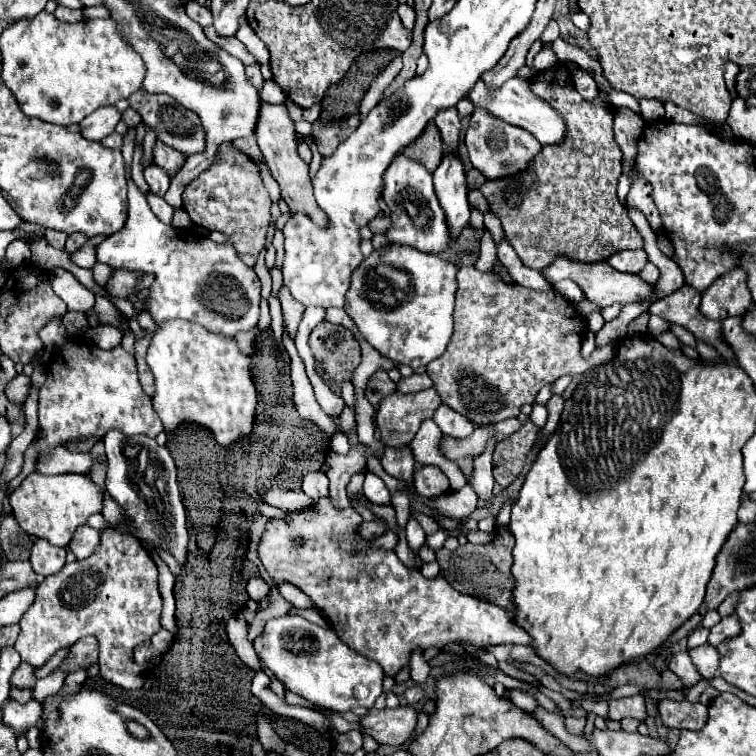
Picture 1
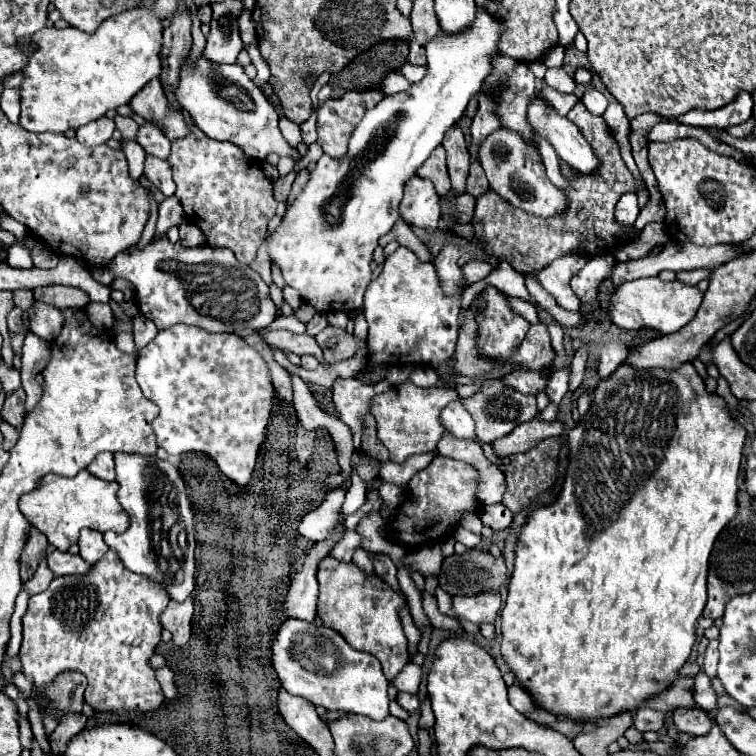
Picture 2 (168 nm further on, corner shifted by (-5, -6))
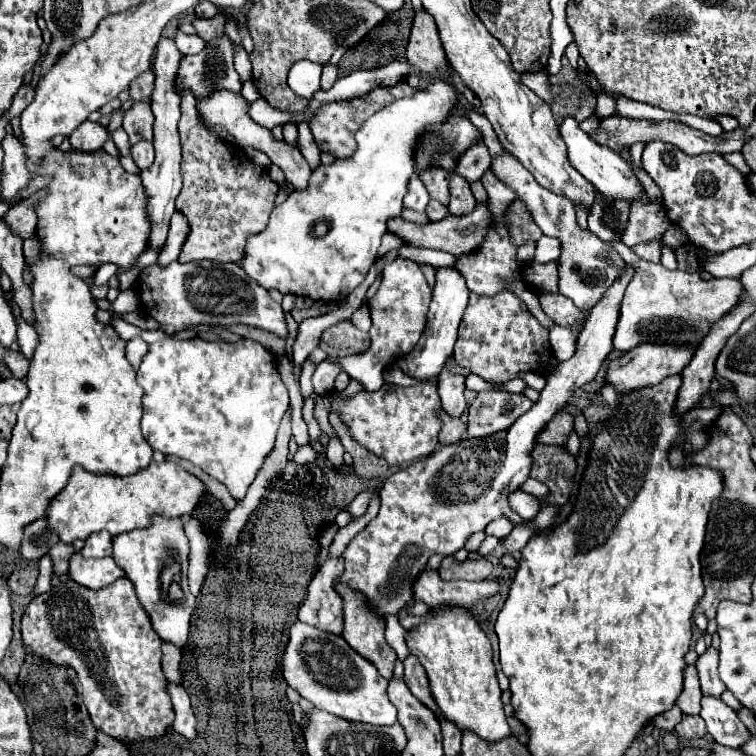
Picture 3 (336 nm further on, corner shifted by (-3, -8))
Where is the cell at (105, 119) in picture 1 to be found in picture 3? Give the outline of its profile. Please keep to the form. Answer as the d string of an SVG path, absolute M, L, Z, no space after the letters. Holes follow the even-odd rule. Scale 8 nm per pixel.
M86 120L84 124L80 124L72 136L70 136L70 144L76 150L84 150L84 152L94 152L100 150L104 146L104 142L108 140L108 132L102 124L98 122L90 122Z

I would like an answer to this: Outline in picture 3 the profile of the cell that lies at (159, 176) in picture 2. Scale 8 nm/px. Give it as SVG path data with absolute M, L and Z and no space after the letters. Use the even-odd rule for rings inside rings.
M134 144L132 158L140 170L146 170L154 164L154 146L152 144Z

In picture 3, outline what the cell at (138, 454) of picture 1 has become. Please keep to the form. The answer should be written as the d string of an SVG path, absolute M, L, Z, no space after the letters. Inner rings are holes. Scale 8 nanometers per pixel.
M160 514L152 516L150 526L114 536L112 540L112 558L126 572L126 578L132 580L142 606L150 614L154 630L162 640L178 646L186 644L190 616L196 604L188 590L188 548L182 518L164 518Z

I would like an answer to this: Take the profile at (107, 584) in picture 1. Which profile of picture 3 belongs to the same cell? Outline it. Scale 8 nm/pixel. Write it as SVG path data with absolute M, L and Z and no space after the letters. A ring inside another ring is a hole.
M120 578L106 588L92 590L74 580L54 580L50 592L36 596L22 616L22 644L24 652L44 662L74 668L84 690L84 704L94 726L116 740L158 738L174 722L170 696L166 694L166 678L160 668L162 640L152 628L148 612L140 606L134 584Z

